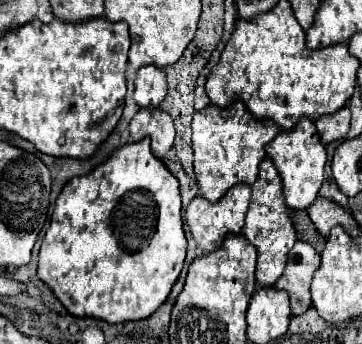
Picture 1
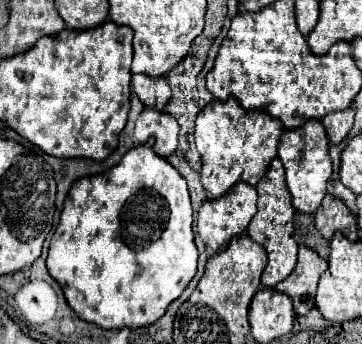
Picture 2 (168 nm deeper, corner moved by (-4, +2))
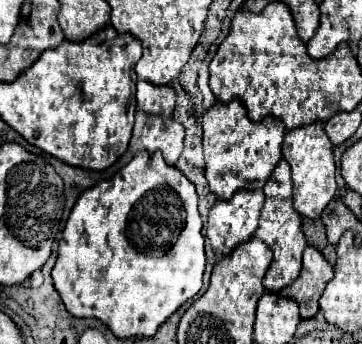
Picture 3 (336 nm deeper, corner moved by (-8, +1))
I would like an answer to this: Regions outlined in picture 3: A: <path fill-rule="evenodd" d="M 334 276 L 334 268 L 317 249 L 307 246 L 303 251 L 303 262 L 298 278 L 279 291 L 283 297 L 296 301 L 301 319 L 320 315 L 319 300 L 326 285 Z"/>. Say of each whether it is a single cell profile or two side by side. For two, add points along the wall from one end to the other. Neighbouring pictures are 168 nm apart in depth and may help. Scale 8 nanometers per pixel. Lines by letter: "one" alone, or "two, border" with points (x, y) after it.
A: one

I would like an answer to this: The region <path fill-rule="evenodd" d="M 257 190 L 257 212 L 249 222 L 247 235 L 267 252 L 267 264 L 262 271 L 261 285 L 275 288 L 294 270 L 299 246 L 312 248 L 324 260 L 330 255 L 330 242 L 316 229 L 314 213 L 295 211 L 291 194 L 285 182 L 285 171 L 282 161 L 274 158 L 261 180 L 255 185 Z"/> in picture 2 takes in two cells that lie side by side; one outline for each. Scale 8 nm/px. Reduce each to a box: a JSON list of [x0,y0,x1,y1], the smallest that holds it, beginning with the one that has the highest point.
[[247,158,299,288],[294,211,330,260]]

